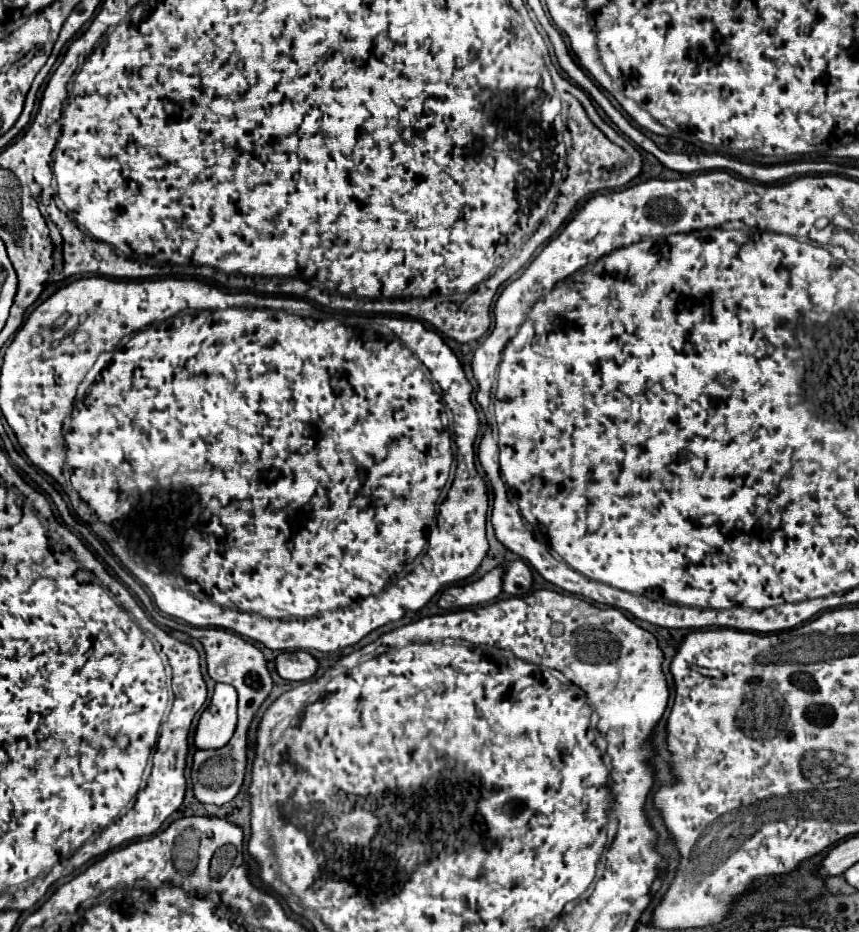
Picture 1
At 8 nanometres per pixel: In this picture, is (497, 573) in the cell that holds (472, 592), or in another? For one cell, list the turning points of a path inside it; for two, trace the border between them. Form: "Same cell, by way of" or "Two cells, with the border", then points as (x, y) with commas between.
Same cell, by way of (473, 594)

